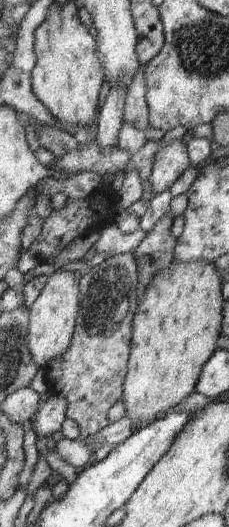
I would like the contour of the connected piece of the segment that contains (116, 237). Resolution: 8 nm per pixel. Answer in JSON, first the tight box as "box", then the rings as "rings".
{"box":[90,221,146,255],"rings":[[[114,221],[101,229],[100,238],[96,241],[90,255],[100,253],[114,255],[133,253],[140,246],[146,235],[140,229],[126,234],[120,231]]]}

